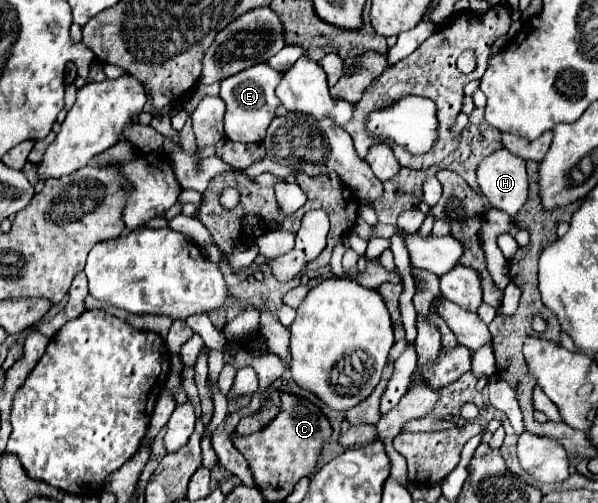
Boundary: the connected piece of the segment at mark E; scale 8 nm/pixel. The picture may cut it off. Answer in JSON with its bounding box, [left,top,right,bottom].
[221,63,281,143]

